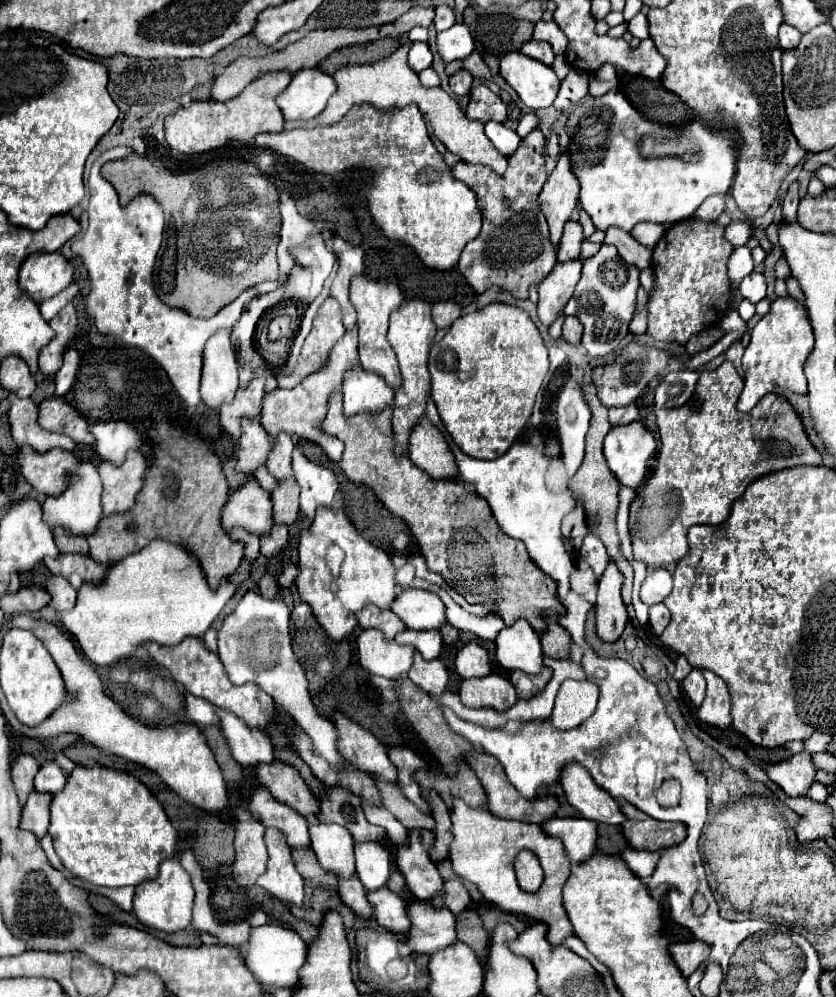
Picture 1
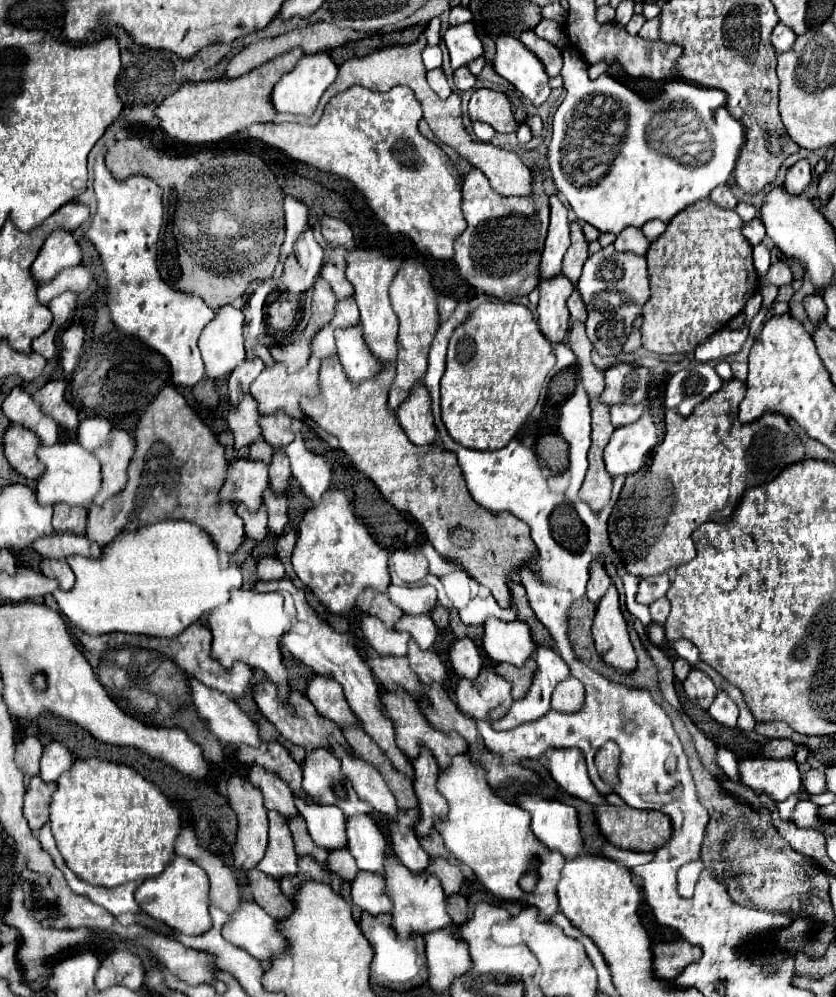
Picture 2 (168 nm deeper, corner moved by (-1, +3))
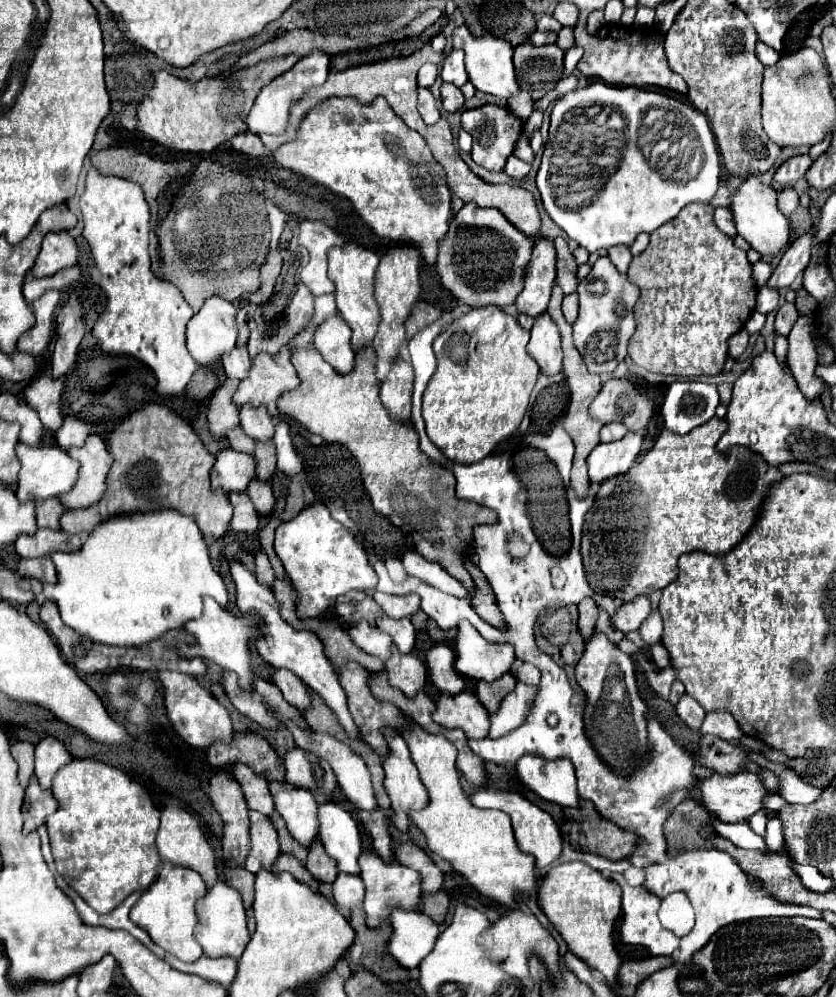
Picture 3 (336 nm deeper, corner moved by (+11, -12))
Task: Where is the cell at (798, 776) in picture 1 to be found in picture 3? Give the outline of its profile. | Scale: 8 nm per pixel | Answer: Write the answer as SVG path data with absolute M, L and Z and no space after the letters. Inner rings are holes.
M741 771L741 773L735 773L735 775L723 775L719 777L717 773L705 777L705 783L701 779L699 783L701 787L701 793L703 793L703 799L699 801L709 813L715 813L721 821L747 821L751 815L755 815L759 809L765 809L763 801L765 801L765 795L767 795L767 787L763 785L761 777L757 773L751 773L751 771Z

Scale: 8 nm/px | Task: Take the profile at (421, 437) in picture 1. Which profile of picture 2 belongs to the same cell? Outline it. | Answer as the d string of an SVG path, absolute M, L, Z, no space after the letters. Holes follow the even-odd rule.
M417 382L411 388L407 400L397 410L397 418L399 418L401 428L409 436L409 440L413 440L413 444L427 446L427 444L435 442L437 428L435 428L433 416L431 416L429 392L423 386L423 382Z

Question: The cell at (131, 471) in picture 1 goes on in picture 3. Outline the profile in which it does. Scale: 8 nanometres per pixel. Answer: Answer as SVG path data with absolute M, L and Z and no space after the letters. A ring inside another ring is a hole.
M89 435L85 445L69 451L69 455L81 463L81 471L77 485L69 495L65 495L65 499L61 499L61 503L67 509L87 509L103 497L113 457L99 435Z

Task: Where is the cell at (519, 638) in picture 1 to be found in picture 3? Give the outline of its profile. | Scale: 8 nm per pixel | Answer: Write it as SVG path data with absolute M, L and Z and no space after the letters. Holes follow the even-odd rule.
M461 621L457 627L457 671L471 679L493 681L507 673L515 661L513 645L485 641L471 623Z

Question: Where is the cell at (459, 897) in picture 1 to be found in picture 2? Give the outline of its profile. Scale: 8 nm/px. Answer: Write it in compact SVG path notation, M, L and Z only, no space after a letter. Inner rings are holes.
M433 856L427 870L433 872L433 876L437 876L441 880L443 890L445 890L447 896L459 892L459 888L463 884L463 874L461 874L461 870L459 870L457 864L447 862L443 856Z

